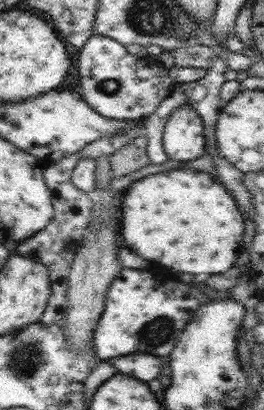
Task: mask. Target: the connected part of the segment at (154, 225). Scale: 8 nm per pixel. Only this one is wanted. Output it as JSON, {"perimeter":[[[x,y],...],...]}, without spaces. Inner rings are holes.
{"perimeter":[[[171,170],[145,176],[127,190],[127,194],[123,196],[123,222],[119,233],[122,245],[141,254],[143,258],[155,260],[181,272],[207,272],[211,275],[227,272],[235,264],[235,250],[239,250],[243,242],[243,226],[245,222],[241,212],[237,210],[233,196],[209,172]]]}

